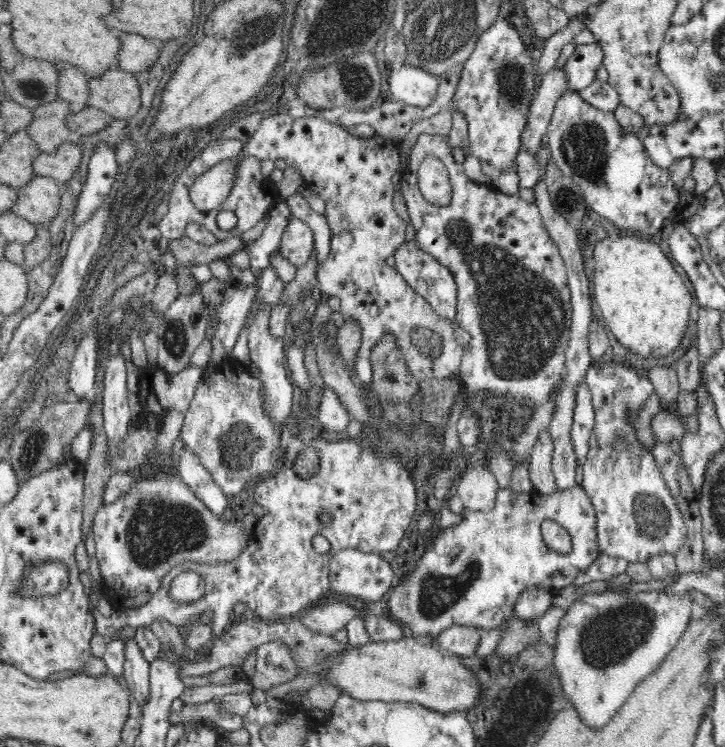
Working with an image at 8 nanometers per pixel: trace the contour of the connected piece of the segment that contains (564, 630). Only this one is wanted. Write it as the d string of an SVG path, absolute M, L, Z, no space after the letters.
M607 590L601 594L584 594L564 612L557 632L553 663L562 685L562 703L573 706L588 729L602 729L622 708L638 684L652 674L676 646L692 618L690 604L692 596L687 592L672 595L658 591L637 594L623 591L616 594Z

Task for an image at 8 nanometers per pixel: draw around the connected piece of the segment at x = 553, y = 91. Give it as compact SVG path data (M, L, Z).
M554 66L542 76L542 82L532 96L527 123L524 125L523 134L520 135L521 148L530 154L538 154L557 100L566 91L570 91L565 74L565 67L558 69Z

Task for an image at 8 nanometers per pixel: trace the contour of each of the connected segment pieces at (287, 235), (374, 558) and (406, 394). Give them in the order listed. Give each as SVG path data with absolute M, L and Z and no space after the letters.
M293 217L292 222L284 230L279 252L282 257L298 269L307 263L314 244L313 232L308 224L297 217Z
M346 549L336 552L329 562L330 572L330 593L344 594L344 596L355 596L370 601L380 601L382 596L392 586L394 572L390 563L384 561L378 553L364 553L356 549Z
M382 335L370 355L374 395L383 399L408 401L420 390L392 335Z

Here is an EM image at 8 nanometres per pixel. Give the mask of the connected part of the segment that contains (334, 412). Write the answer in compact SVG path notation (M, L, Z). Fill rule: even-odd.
M325 387L318 391L317 400L319 401L317 419L321 427L339 433L345 430L351 418L338 396L330 388Z

